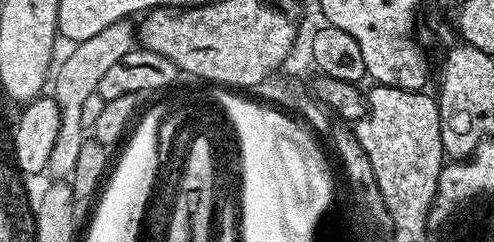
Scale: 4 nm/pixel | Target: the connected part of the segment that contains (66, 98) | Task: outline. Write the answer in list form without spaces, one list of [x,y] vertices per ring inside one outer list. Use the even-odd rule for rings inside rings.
[[[132,21],[107,24],[103,32],[95,32],[95,36],[76,43],[73,50],[56,67],[51,80],[51,97],[57,102],[61,113],[59,136],[55,136],[55,148],[51,148],[51,156],[47,159],[47,170],[52,177],[65,180],[70,177],[79,157],[79,150],[87,139],[87,127],[83,124],[83,104],[92,94],[97,93],[99,80],[107,76],[107,71],[123,56],[127,56],[135,48],[135,26]],[[53,86],[53,90],[52,90]]]

